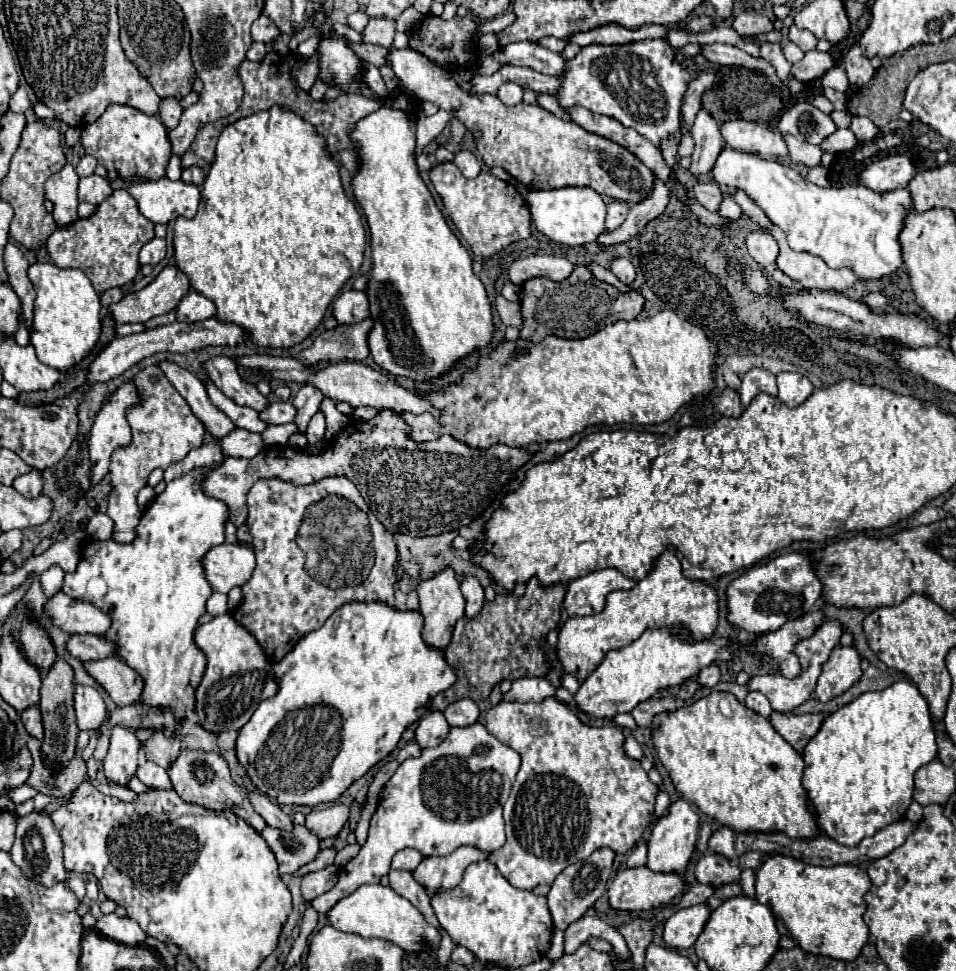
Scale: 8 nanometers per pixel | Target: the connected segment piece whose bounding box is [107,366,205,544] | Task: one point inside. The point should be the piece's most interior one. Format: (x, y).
(164, 431)

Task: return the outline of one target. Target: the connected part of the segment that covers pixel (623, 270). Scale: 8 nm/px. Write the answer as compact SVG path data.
M615 258L611 264L609 264L609 270L625 284L631 284L635 280L635 268L633 264L627 260L627 258Z

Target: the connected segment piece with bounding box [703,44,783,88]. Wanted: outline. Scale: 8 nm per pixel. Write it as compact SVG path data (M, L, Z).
M707 44L703 50L703 56L717 66L745 66L749 70L757 70L761 74L767 76L767 80L775 86L783 86L781 78L777 76L773 64L769 64L763 58L753 58L749 56L745 50L737 48L737 46L729 46L729 44Z

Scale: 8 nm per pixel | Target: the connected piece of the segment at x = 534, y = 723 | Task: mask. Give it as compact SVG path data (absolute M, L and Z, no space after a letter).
M545 698L533 704L499 702L487 712L485 726L497 740L511 746L521 756L519 774L503 806L507 842L487 856L511 886L531 890L539 884L551 884L561 870L589 858L603 846L625 854L641 840L645 828L653 820L659 788L647 778L639 760L625 756L625 734L619 726L609 724L595 730L583 724L575 712L557 698Z

